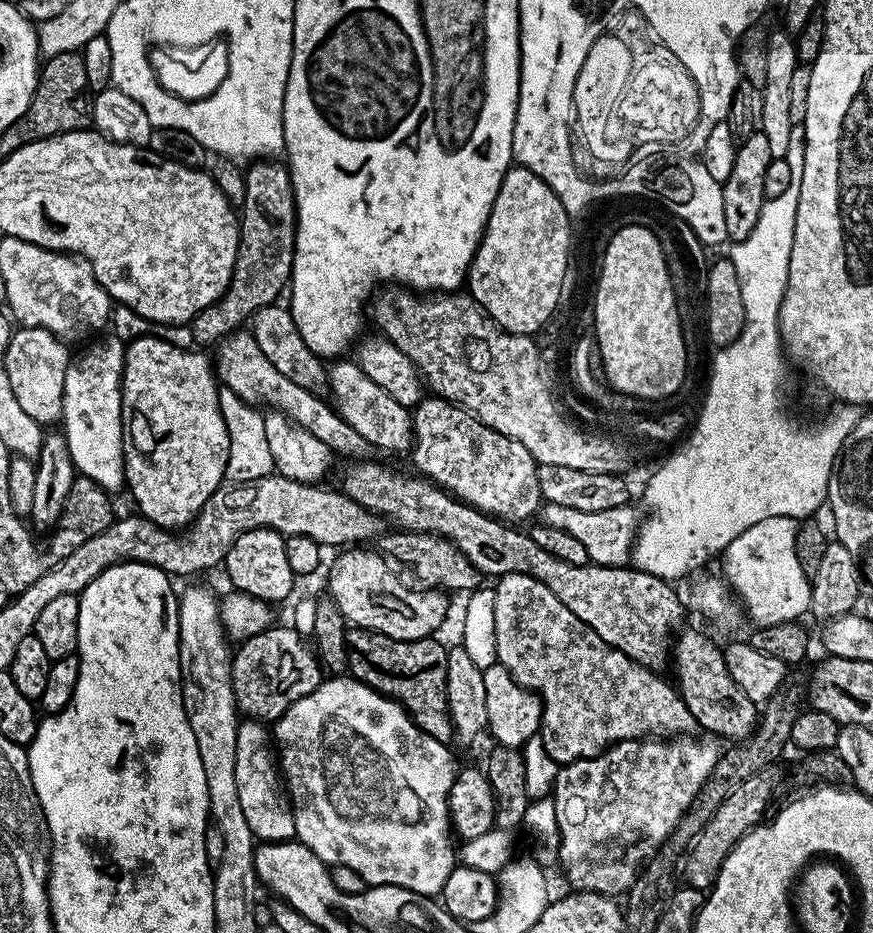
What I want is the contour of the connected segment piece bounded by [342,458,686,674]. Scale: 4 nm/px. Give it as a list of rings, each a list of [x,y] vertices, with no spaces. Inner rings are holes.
[[[372,458],[349,464],[352,465],[344,472],[342,491],[366,510],[384,517],[385,521],[396,520],[395,527],[405,532],[433,532],[446,537],[485,577],[526,574],[542,582],[542,586],[546,586],[574,618],[582,618],[602,642],[651,672],[660,674],[667,664],[669,667],[674,637],[686,624],[685,601],[680,601],[669,581],[646,574],[635,566],[591,562],[570,566],[570,562],[562,562],[562,558],[554,558],[554,554],[542,550],[527,531],[519,532],[516,529],[519,527],[457,500],[421,475],[407,476],[388,464],[375,464]]]

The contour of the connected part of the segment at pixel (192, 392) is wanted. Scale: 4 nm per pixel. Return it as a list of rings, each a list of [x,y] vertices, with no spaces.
[[[145,334],[135,340],[127,341],[125,347],[124,372],[121,375],[121,425],[124,428],[124,479],[127,487],[132,487],[132,496],[136,499],[139,515],[145,516],[163,528],[173,530],[187,529],[196,519],[202,506],[225,483],[230,458],[230,434],[226,434],[226,422],[222,422],[222,410],[218,406],[218,377],[214,371],[213,361],[204,350],[179,348],[163,339],[160,334]]]

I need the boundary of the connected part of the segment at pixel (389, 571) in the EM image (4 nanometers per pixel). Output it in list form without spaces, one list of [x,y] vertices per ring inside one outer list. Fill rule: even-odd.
[[[345,547],[328,572],[327,595],[337,603],[347,623],[381,632],[395,640],[427,640],[436,634],[448,616],[449,597],[440,590],[411,592],[408,588],[396,596],[397,569],[379,551],[371,552],[368,548],[371,547]]]

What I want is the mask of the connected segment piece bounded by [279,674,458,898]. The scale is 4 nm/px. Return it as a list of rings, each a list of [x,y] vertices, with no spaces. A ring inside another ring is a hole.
[[[333,675],[331,678],[321,679],[318,687],[306,698],[298,698],[280,715],[279,720],[296,726],[296,712],[316,710],[316,724],[318,712],[326,714],[342,714],[354,728],[368,734],[368,738],[380,746],[382,752],[388,756],[320,756],[318,766],[318,784],[286,784],[286,791],[292,801],[294,816],[334,816],[338,822],[338,836],[336,846],[332,848],[315,848],[312,852],[329,866],[345,864],[350,870],[358,870],[362,874],[365,885],[375,886],[389,884],[417,892],[423,896],[439,897],[444,891],[450,874],[458,867],[458,848],[452,845],[454,831],[448,813],[448,796],[451,786],[457,779],[458,765],[452,757],[449,745],[442,740],[430,738],[412,721],[412,717],[404,707],[393,697],[377,692],[375,688],[365,684],[359,678],[351,675]],[[426,800],[426,820],[422,822]]]

